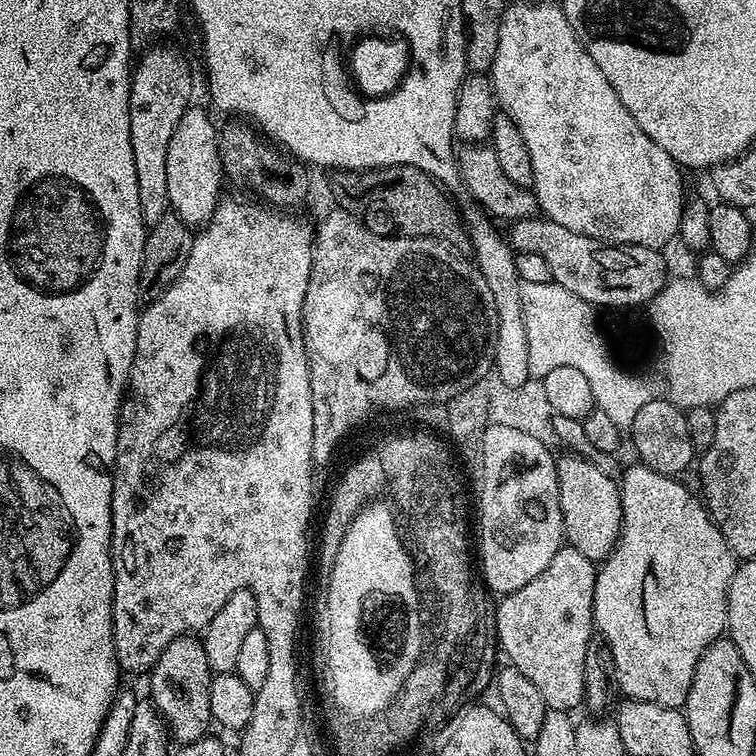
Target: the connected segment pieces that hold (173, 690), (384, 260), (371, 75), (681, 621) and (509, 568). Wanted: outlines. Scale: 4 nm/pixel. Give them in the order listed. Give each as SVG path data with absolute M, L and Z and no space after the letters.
M189 634L174 638L166 650L158 658L156 665L147 677L152 705L164 719L171 739L180 744L192 744L209 731L208 724L213 723L210 714L210 686L213 670L210 662L206 662L206 650L203 639Z
M333 207L333 212L328 212L317 223L314 228L314 239L312 241L312 269L310 270L310 282L306 286L306 298L302 306L302 318L304 319L304 349L308 359L308 369L310 370L310 394L312 395L312 405L314 406L314 442L312 443L312 462L317 469L324 468L332 460L332 451L340 444L340 439L347 432L352 432L356 424L363 420L368 420L371 416L376 416L379 412L399 413L405 404L413 404L413 401L439 400L444 397L453 397L467 390L468 387L478 384L479 376L484 376L488 371L493 371L494 357L496 355L496 335L498 334L498 310L495 309L494 294L490 294L490 286L486 286L486 278L476 269L475 263L471 259L465 258L461 253L451 249L443 240L437 240L430 236L379 236L367 228L359 216L356 216L346 208Z
M392 22L377 23L375 26L361 26L359 32L354 33L344 43L340 65L344 69L342 72L342 86L347 86L348 90L360 98L366 98L370 105L375 105L392 96L392 92L400 92L408 84L408 78L412 77L414 68L414 58L410 56L410 48L413 47L412 39L404 29L398 29Z
M633 462L624 477L619 477L624 522L616 548L596 569L592 622L614 654L616 682L627 699L683 709L702 654L725 635L728 627L728 591L738 558L708 513L705 501L680 482L639 462Z
M491 423L482 433L481 446L478 568L489 593L507 594L534 582L565 543L557 459L547 444L506 425Z

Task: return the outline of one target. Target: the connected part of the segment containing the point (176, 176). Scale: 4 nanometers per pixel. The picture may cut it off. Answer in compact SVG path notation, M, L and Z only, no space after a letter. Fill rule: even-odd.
M189 106L185 110L174 129L174 134L166 153L166 175L169 205L171 211L176 213L176 217L183 224L189 226L203 226L207 224L208 219L214 214L216 205L222 199L220 184L223 185L225 183L224 167L220 161L220 138L217 125L212 125L211 118L202 109L196 108L196 106Z

